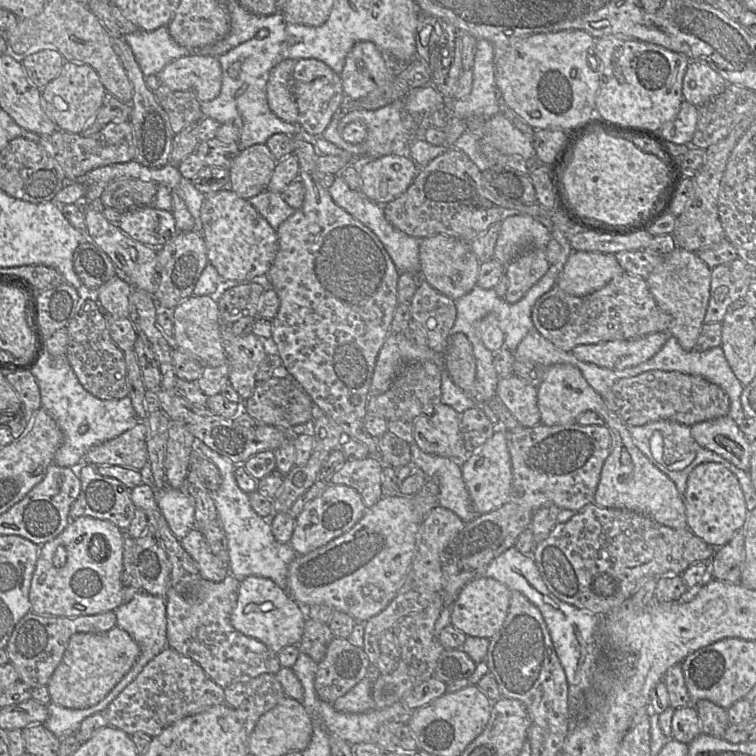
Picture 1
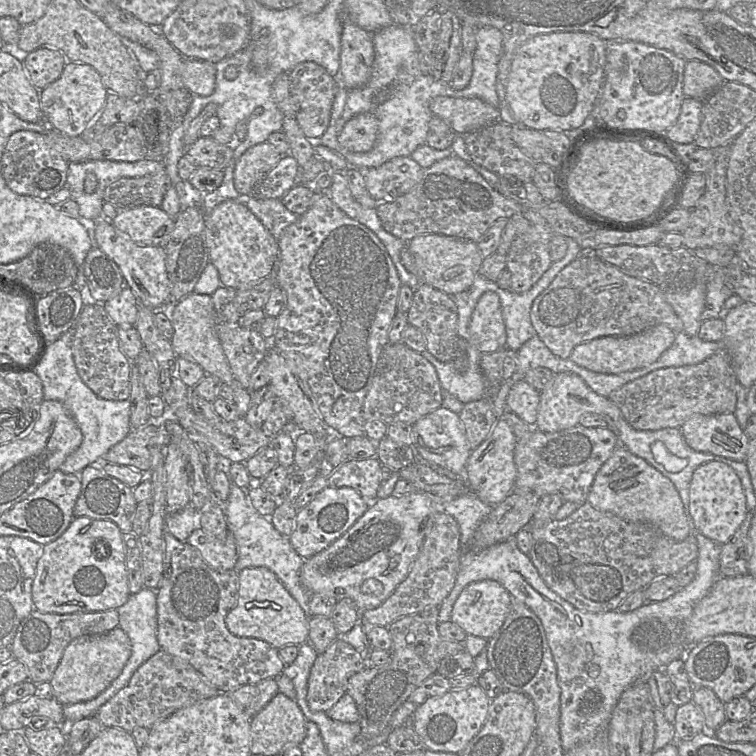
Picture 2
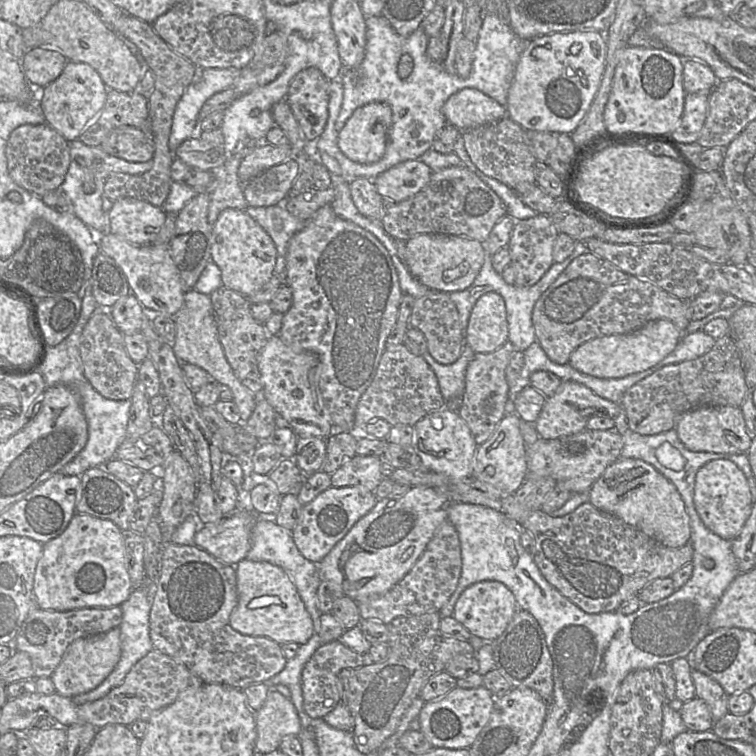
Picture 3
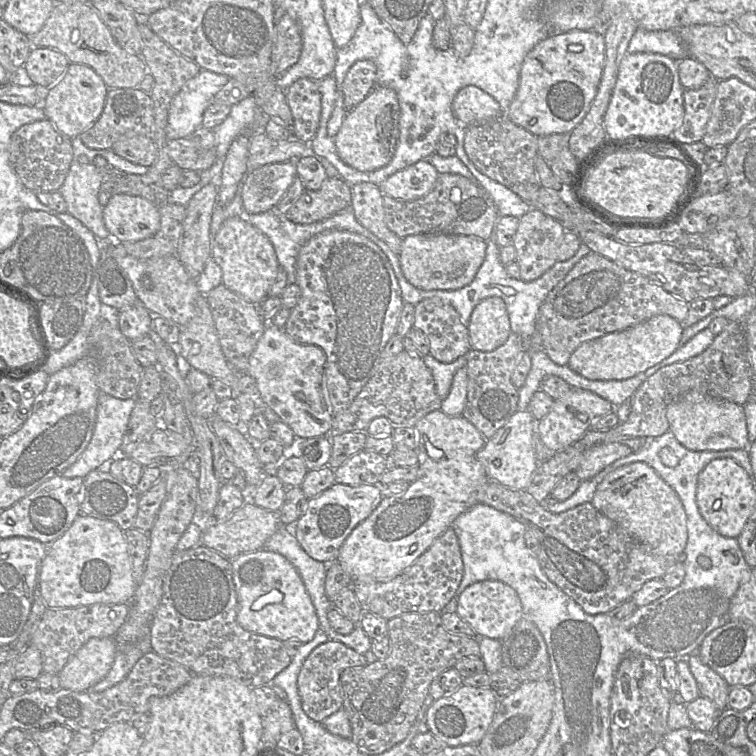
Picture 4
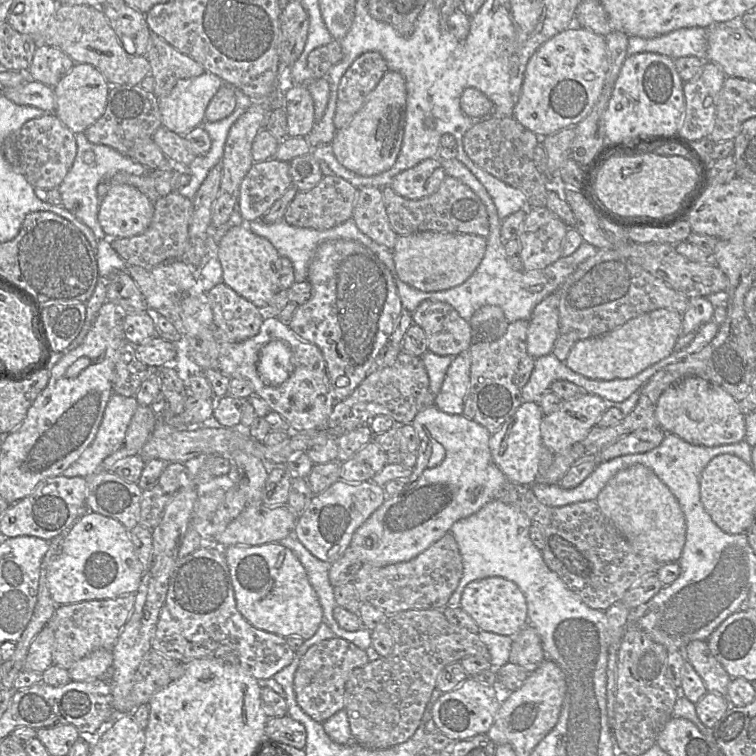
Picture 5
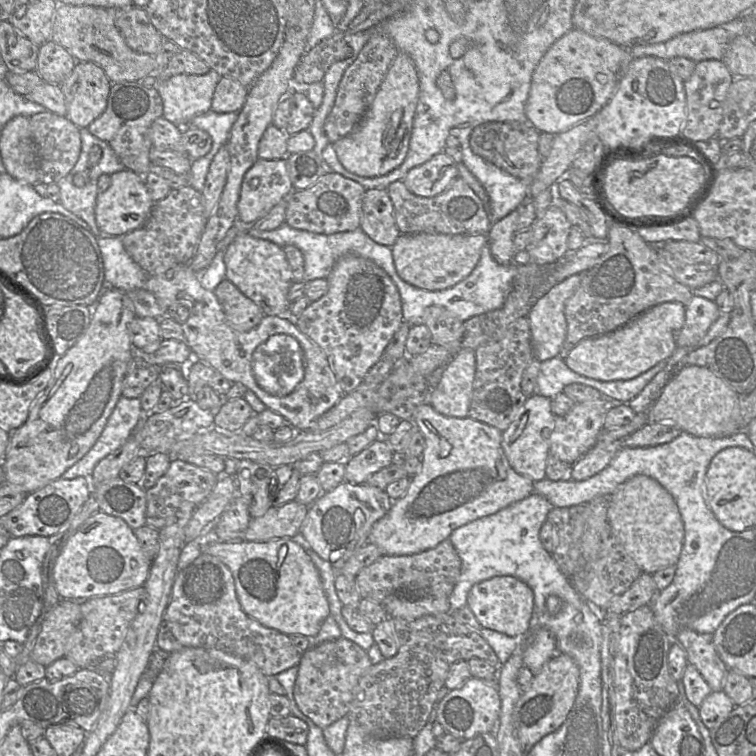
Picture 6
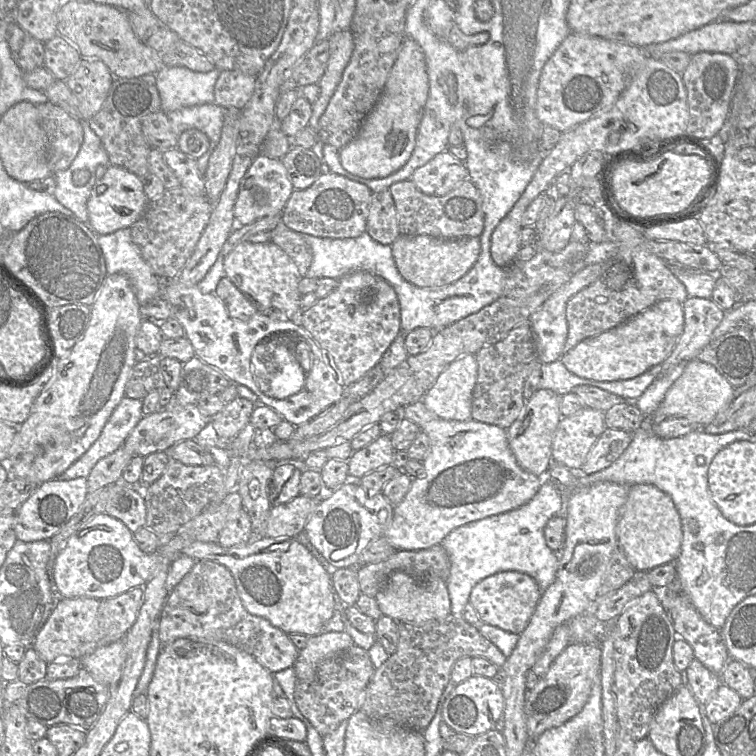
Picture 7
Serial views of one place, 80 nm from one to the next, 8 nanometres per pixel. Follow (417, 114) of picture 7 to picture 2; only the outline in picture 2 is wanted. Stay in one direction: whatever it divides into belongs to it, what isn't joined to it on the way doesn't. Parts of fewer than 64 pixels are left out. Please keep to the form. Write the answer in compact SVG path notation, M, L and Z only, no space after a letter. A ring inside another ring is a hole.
M364 112L345 123L338 142L350 152L368 152L375 144L377 132L378 119L372 112Z

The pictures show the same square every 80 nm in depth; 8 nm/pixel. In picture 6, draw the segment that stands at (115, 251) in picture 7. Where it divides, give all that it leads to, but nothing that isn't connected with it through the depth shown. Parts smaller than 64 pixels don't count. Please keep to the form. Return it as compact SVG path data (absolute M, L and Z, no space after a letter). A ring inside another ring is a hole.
M97 237L103 257L105 284L121 291L145 289L149 275L126 252L121 237Z

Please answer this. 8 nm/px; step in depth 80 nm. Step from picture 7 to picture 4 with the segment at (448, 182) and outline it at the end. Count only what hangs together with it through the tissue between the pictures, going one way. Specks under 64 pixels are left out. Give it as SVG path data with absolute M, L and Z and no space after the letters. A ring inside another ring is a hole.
M419 160L389 176L379 188L384 195L394 199L417 200L432 189L438 174L428 160Z

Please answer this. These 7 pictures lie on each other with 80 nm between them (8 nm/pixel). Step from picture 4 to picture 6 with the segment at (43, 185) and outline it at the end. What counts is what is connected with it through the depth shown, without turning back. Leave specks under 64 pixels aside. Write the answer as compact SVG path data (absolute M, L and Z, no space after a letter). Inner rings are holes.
M47 110L30 116L29 122L42 170L40 183L57 183L69 173L78 160L81 151L80 128L66 116Z

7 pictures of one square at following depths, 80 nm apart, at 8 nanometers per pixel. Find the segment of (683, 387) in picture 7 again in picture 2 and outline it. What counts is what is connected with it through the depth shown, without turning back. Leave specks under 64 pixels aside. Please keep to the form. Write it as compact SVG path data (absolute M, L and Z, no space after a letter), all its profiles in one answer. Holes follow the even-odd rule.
M734 413L694 415L680 427L687 445L696 452L711 453L737 462L745 462L750 438L740 427Z

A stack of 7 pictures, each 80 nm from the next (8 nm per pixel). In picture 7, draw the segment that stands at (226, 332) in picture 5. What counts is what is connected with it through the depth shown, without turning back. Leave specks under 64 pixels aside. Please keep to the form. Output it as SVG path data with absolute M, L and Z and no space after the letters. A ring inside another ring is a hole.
M227 277L219 281L215 295L232 318L247 321L258 312L254 304Z

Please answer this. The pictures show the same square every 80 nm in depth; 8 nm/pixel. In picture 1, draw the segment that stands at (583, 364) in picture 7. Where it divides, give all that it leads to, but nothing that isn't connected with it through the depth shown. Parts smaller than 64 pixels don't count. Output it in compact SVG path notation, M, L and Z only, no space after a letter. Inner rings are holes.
M656 332L630 340L583 344L571 353L580 361L611 370L637 366L652 358L669 338L667 332Z

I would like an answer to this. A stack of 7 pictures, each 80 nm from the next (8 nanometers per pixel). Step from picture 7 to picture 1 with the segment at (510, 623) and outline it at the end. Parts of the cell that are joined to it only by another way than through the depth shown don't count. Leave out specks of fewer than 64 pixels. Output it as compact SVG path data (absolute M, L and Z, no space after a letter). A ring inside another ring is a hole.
M478 577L468 582L451 606L450 624L467 636L488 638L501 629L510 606L510 590L494 578Z

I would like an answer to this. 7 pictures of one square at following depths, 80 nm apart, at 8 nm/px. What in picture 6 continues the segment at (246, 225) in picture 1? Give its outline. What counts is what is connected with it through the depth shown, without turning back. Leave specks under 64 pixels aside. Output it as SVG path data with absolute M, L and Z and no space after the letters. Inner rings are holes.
M241 232L224 251L226 279L232 282L247 298L252 300L264 315L285 316L288 314L290 301L287 299L288 289L292 283L292 270L285 257L283 248L268 240L250 236Z

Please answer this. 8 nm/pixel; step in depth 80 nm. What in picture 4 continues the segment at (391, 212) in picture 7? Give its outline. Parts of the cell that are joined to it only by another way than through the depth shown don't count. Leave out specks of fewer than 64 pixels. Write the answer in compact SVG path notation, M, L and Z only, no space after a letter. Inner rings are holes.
M374 183L354 184L351 186L351 206L358 222L399 255L402 239L386 225L383 195L379 185Z

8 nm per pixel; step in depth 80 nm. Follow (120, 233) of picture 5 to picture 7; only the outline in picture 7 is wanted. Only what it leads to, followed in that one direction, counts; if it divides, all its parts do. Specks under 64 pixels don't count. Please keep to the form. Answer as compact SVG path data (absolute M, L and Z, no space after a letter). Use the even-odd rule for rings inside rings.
M109 165L104 176L96 180L87 202L89 224L97 234L103 235L129 228L141 217L148 201L140 177L123 167Z

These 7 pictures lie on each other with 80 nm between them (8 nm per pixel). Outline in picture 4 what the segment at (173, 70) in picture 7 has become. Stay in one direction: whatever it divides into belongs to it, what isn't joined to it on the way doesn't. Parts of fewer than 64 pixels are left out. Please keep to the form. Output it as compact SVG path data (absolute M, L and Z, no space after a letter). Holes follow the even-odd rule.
M201 69L195 77L186 81L171 101L166 127L168 140L187 138L200 128L202 126L204 111L211 104L216 93L224 86L224 84L222 84L223 81L229 81L230 79L231 78L225 74Z

